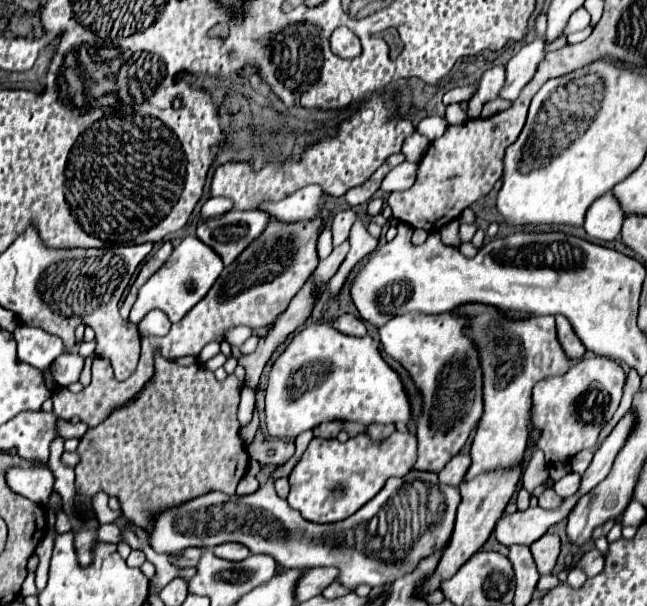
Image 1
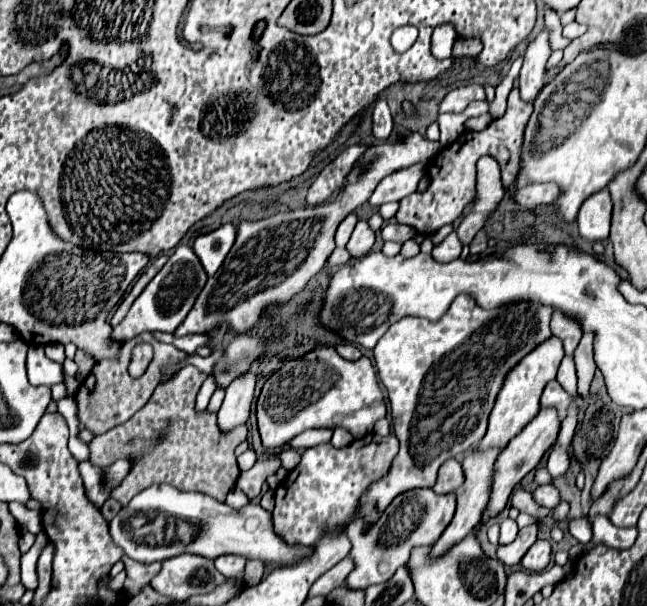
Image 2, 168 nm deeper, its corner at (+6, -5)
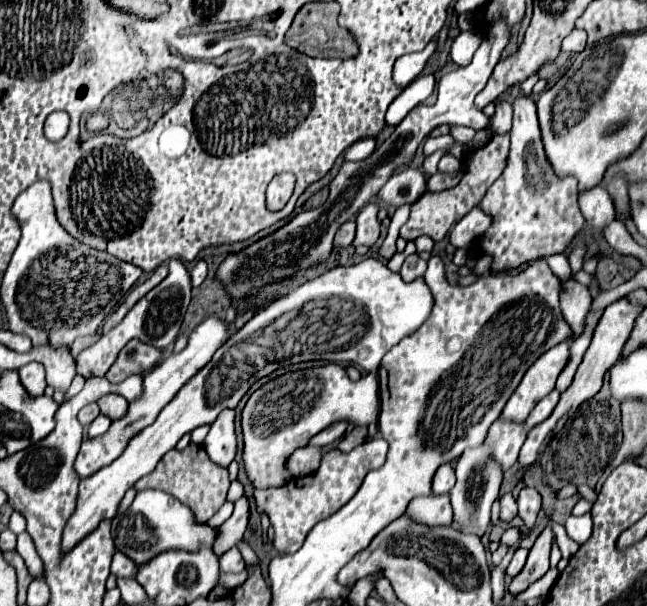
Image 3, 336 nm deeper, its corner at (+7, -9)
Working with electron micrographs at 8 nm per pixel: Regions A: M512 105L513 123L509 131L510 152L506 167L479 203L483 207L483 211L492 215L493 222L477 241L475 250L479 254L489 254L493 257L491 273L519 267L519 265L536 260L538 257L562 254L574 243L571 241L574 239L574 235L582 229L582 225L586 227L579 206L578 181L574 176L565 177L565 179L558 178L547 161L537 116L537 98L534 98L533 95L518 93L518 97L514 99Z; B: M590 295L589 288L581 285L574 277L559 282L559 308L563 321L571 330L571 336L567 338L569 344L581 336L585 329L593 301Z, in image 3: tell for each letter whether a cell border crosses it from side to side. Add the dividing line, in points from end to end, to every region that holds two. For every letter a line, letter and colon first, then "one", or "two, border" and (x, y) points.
A: one
B: one

